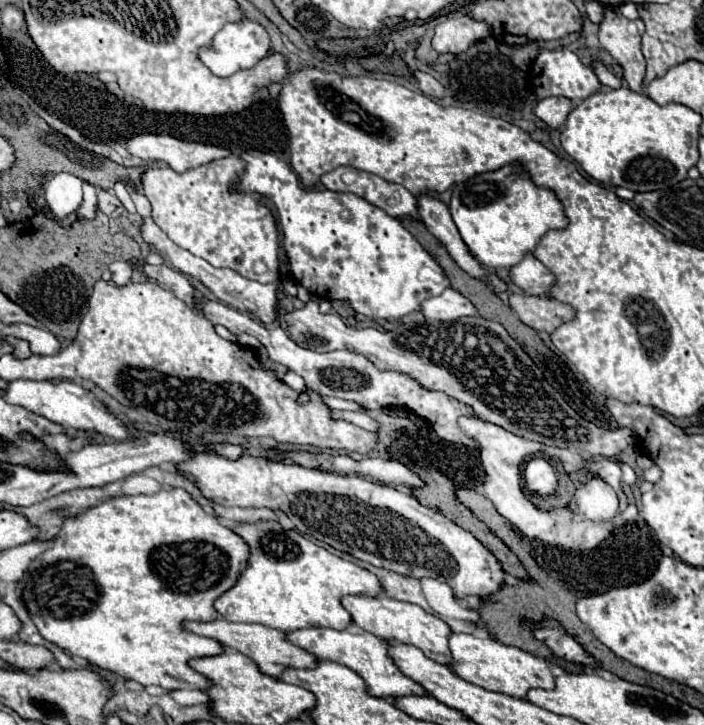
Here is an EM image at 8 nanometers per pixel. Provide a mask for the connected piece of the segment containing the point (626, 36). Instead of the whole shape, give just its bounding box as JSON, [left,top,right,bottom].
[599,8,645,94]

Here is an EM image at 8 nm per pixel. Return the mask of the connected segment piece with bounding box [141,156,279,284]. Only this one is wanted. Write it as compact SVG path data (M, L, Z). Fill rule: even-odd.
M237 156L219 160L219 162L211 162L207 166L195 168L195 170L187 170L185 174L177 174L175 170L171 170L169 166L159 168L159 170L145 170L141 174L141 186L143 186L143 194L147 196L147 200L153 206L153 220L155 224L181 248L189 250L191 254L205 258L209 264L213 264L215 268L231 268L235 272L239 272L245 278L269 284L275 282L279 278L279 244L277 244L277 226L273 220L273 214L269 212L267 206L257 204L259 196L257 194L231 194L229 192L229 180L235 178L239 172L243 170L243 162ZM257 262L265 264L265 272L263 274L255 274L253 266Z

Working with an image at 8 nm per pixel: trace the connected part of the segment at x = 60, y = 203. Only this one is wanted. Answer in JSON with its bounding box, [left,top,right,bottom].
[51,172,83,220]

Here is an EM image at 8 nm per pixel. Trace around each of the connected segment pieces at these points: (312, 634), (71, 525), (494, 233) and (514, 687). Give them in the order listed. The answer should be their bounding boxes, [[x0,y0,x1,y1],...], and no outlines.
[[287,628,427,698],[23,488,249,690],[449,164,567,268],[449,634,555,700]]

